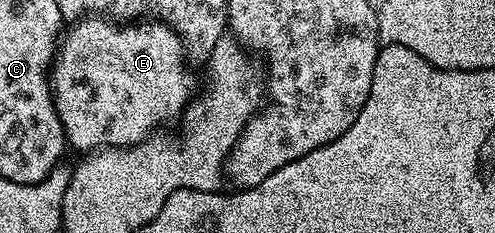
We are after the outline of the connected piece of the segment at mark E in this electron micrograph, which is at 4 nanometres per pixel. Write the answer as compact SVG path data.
M89 16L81 18L69 30L72 31L69 34L67 31L63 35L56 56L52 60L50 81L52 84L52 99L56 105L58 120L64 129L64 141L71 149L73 146L76 150L82 150L81 152L93 152L105 147L132 147L144 141L149 135L155 135L158 130L156 126L164 126L167 122L174 121L175 118L177 121L183 115L185 106L188 105L194 91L197 89L196 78L188 71L190 66L186 61L186 51L180 36L175 34L168 26L165 26L163 22L159 20L140 20L135 24L121 24L107 16Z

